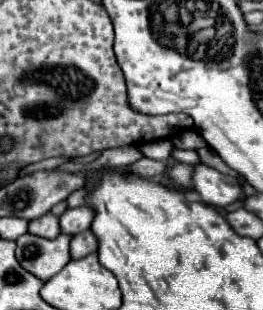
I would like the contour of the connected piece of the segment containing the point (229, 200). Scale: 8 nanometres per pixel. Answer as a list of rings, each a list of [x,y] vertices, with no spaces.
[[[196,165],[194,185],[202,203],[212,207],[228,207],[244,199],[244,193],[234,177],[230,179],[208,165]]]

